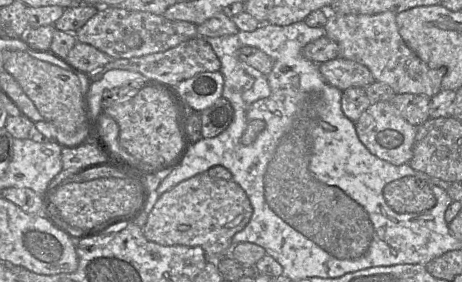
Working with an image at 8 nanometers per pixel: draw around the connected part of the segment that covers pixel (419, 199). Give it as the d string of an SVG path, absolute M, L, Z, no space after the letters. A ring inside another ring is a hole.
M405 176L388 183L383 188L383 197L398 214L422 213L436 204L431 185L416 176Z

